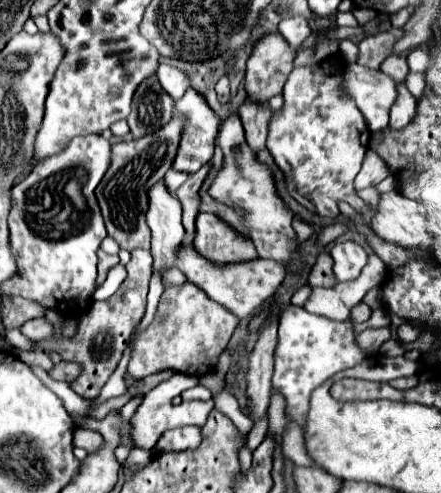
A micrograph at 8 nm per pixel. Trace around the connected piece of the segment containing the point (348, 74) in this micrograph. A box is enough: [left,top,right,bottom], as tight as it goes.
[343,63,397,133]

